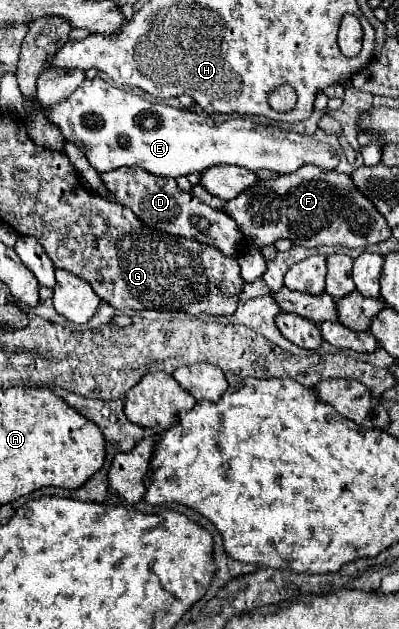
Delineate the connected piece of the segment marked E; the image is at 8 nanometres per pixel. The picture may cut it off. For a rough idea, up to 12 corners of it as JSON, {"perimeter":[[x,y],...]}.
{"perimeter":[[83,81],[45,117],[99,173],[333,171],[323,141]]}

